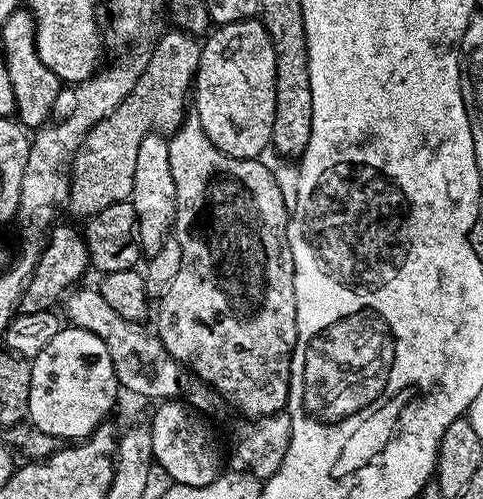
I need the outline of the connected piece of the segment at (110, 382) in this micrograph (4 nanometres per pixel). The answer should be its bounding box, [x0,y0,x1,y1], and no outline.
[28,326,118,440]

